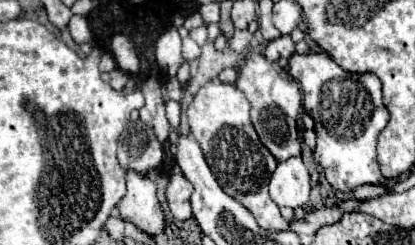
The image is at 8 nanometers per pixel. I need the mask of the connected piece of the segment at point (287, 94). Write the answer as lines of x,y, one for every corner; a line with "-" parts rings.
250,53
238,71
236,87
248,97
252,105
250,119
262,145
278,161
286,161
290,157
300,155
300,141
298,141
298,131
296,131
296,117
302,107
300,85
294,79
282,79
282,75
274,69
272,61
268,61
264,55

